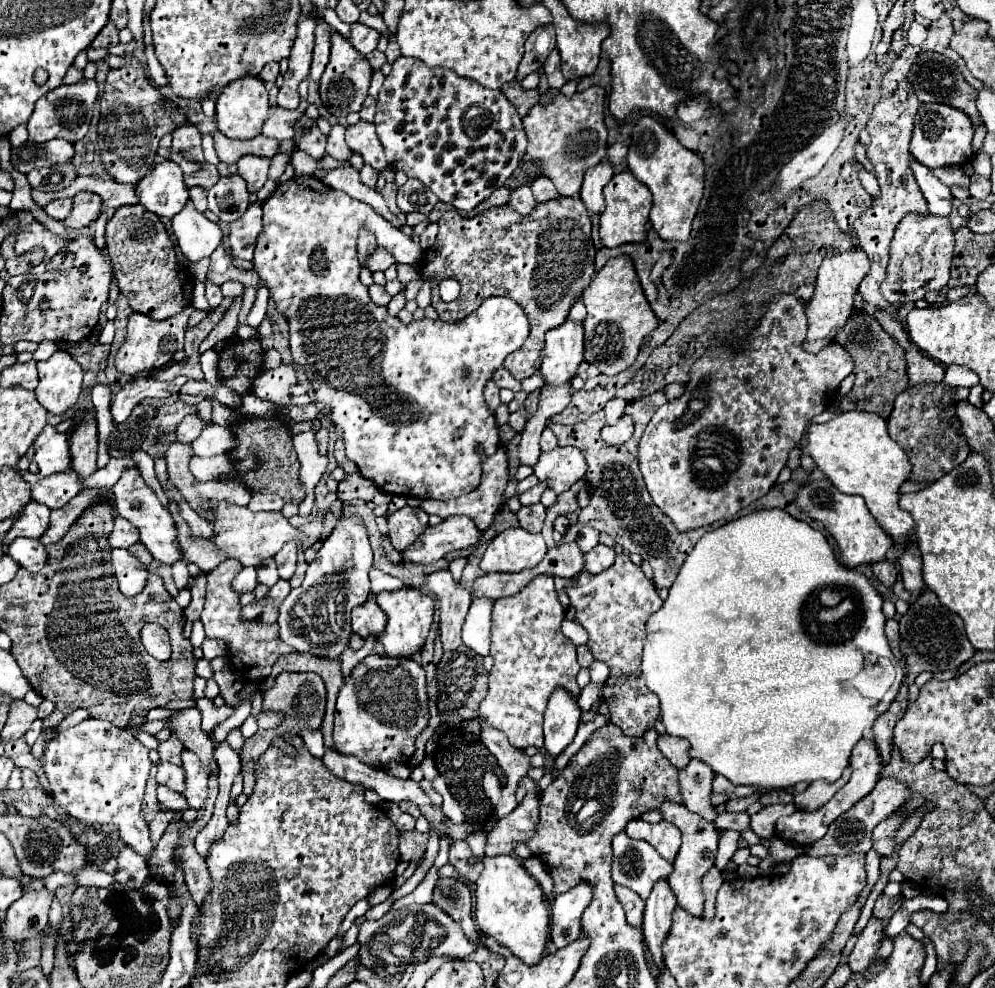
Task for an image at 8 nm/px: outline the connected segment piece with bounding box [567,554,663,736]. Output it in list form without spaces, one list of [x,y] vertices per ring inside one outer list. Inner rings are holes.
[[[617,556],[613,566],[603,570],[601,574],[587,574],[581,572],[577,582],[573,586],[567,588],[567,596],[571,600],[571,604],[577,610],[577,622],[587,630],[589,640],[587,640],[587,648],[591,650],[595,660],[601,660],[605,664],[609,664],[609,680],[603,684],[603,700],[609,708],[609,716],[611,722],[617,724],[627,736],[641,736],[649,726],[653,726],[655,718],[659,716],[659,700],[653,692],[649,692],[649,688],[645,686],[645,682],[641,680],[641,650],[643,650],[643,626],[647,622],[647,618],[657,612],[661,608],[661,598],[653,586],[653,582],[641,572],[641,568],[637,564],[633,564],[629,560],[629,556]]]

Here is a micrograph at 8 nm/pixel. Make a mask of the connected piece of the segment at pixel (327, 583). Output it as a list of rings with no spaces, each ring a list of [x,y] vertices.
[[[343,510],[337,514],[337,526],[323,540],[317,558],[309,564],[303,584],[291,590],[279,608],[281,640],[297,652],[339,658],[351,636],[351,610],[363,604],[371,592],[371,564],[373,550],[365,522],[357,514]]]

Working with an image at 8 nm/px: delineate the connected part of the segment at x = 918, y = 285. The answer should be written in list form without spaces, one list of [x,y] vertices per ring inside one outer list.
[[[907,214],[891,240],[887,278],[881,282],[881,296],[891,304],[909,304],[921,300],[927,292],[939,290],[949,280],[949,266],[953,258],[953,230],[943,216]]]

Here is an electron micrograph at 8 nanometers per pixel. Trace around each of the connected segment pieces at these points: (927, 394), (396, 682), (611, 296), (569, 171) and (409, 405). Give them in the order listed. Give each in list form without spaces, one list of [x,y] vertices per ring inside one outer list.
[[[945,384],[915,386],[901,392],[901,396],[897,396],[895,400],[893,412],[887,418],[887,430],[889,436],[897,444],[903,444],[903,448],[907,450],[911,462],[911,482],[935,482],[937,478],[965,462],[965,458],[969,456],[969,446],[965,444],[965,438],[959,434],[959,430],[955,430],[949,422],[939,420],[941,410],[949,404],[953,404],[951,388]]]
[[[371,652],[345,678],[335,710],[335,750],[357,756],[365,764],[381,768],[395,760],[407,764],[415,752],[415,738],[429,722],[425,670],[411,658],[389,660]]]
[[[625,254],[611,258],[593,278],[589,288],[581,296],[587,318],[583,320],[585,328],[585,362],[595,364],[603,374],[619,374],[629,368],[639,352],[641,340],[659,326],[645,294],[639,286],[633,260]]]
[[[591,86],[583,92],[575,92],[571,98],[557,94],[549,104],[535,104],[529,116],[523,118],[527,132],[527,150],[521,162],[533,162],[537,172],[553,180],[561,196],[577,196],[583,184],[587,168],[597,166],[607,150],[607,128],[603,124],[605,90]]]
[[[297,176],[297,180],[291,180],[287,184],[279,184],[277,190],[263,202],[263,232],[257,238],[257,246],[255,246],[255,256],[253,256],[253,264],[255,270],[259,274],[259,278],[265,282],[265,286],[269,288],[269,294],[275,302],[277,312],[281,312],[287,318],[289,324],[289,344],[291,344],[291,356],[293,356],[293,364],[297,368],[301,368],[313,388],[315,394],[315,404],[321,410],[329,412],[329,418],[333,422],[333,426],[337,428],[337,432],[341,434],[343,442],[345,442],[345,452],[347,458],[353,460],[359,468],[359,472],[365,478],[371,478],[379,490],[387,492],[387,494],[403,494],[403,496],[419,496],[419,498],[437,498],[437,500],[451,500],[457,496],[463,496],[467,492],[471,492],[473,488],[477,488],[479,478],[481,478],[481,460],[475,454],[475,446],[481,444],[485,454],[491,456],[493,452],[497,452],[499,448],[499,436],[497,436],[497,424],[493,414],[487,410],[485,400],[483,400],[483,388],[485,384],[493,378],[493,372],[497,368],[503,366],[503,360],[515,352],[517,348],[523,346],[523,342],[529,336],[529,318],[525,316],[525,312],[521,310],[519,304],[515,304],[515,300],[509,300],[505,296],[489,296],[481,302],[481,306],[471,312],[467,318],[459,320],[459,322],[443,322],[443,320],[413,320],[409,324],[403,324],[397,316],[391,316],[387,312],[387,308],[375,306],[367,294],[367,286],[363,286],[359,282],[359,272],[361,272],[361,264],[357,260],[357,238],[361,230],[371,232],[377,238],[377,246],[387,248],[395,258],[399,258],[401,264],[415,264],[417,258],[423,254],[421,246],[417,246],[409,236],[405,236],[403,232],[399,232],[391,222],[387,222],[383,216],[379,216],[369,204],[351,198],[349,194],[335,190],[335,188],[327,188],[323,186],[319,180],[315,180],[311,184],[313,178],[307,176]]]

